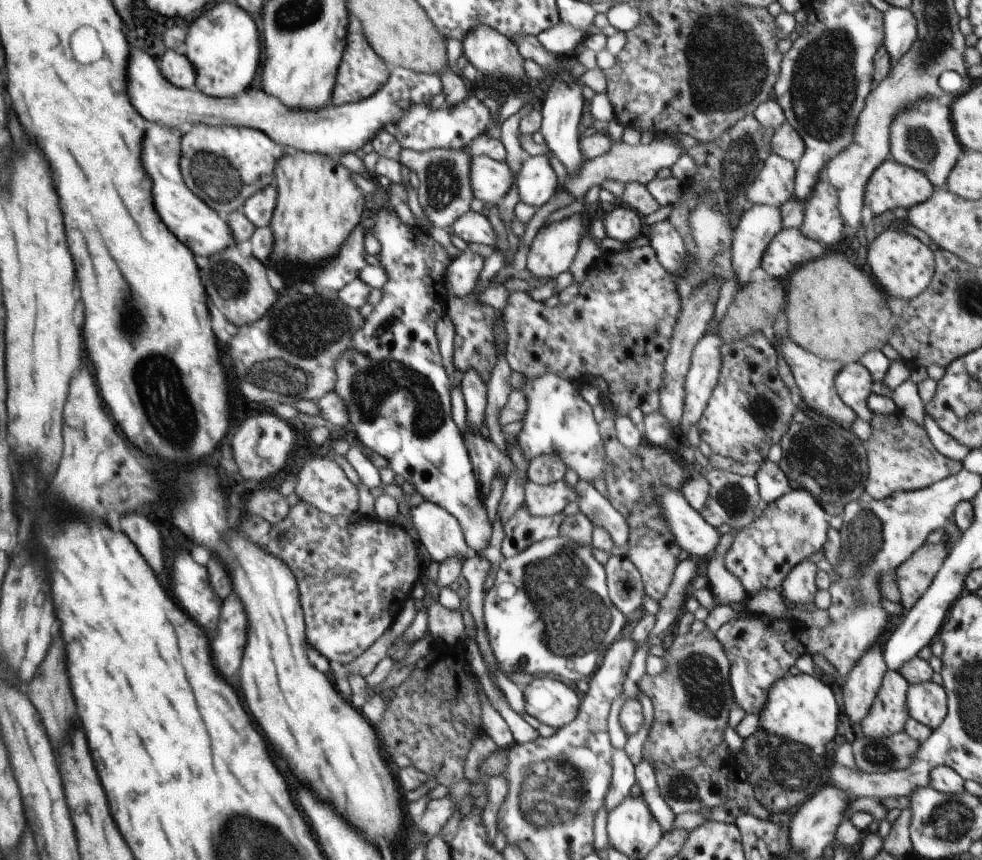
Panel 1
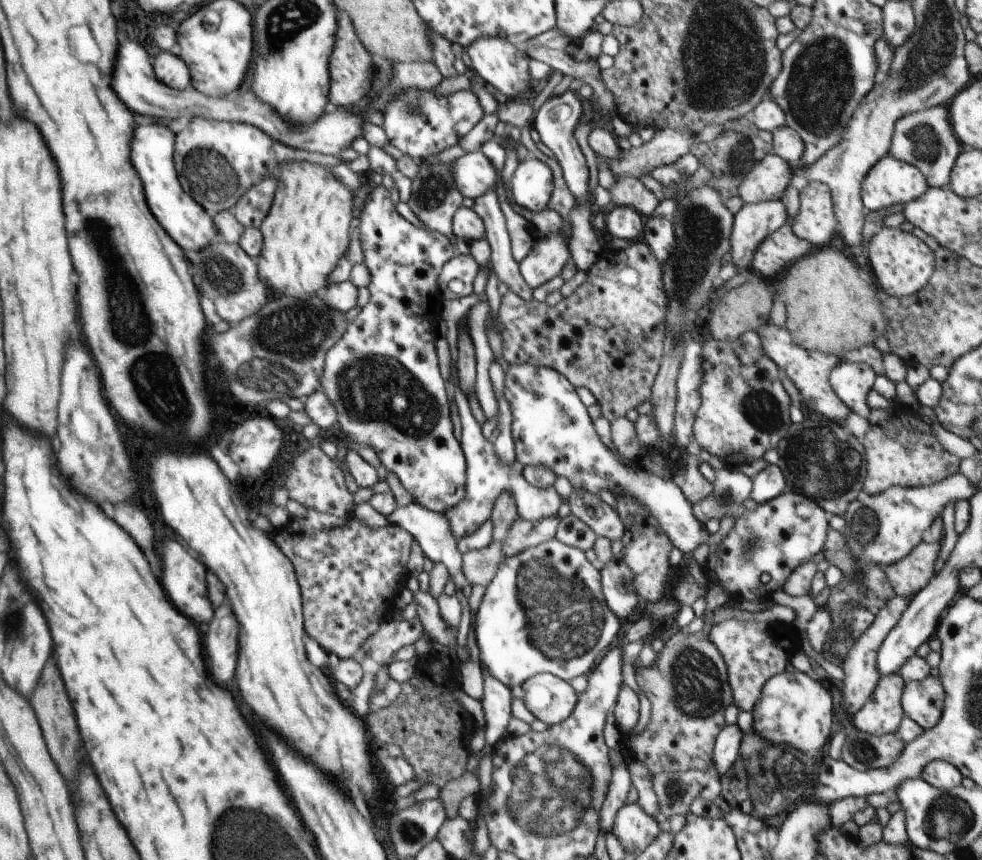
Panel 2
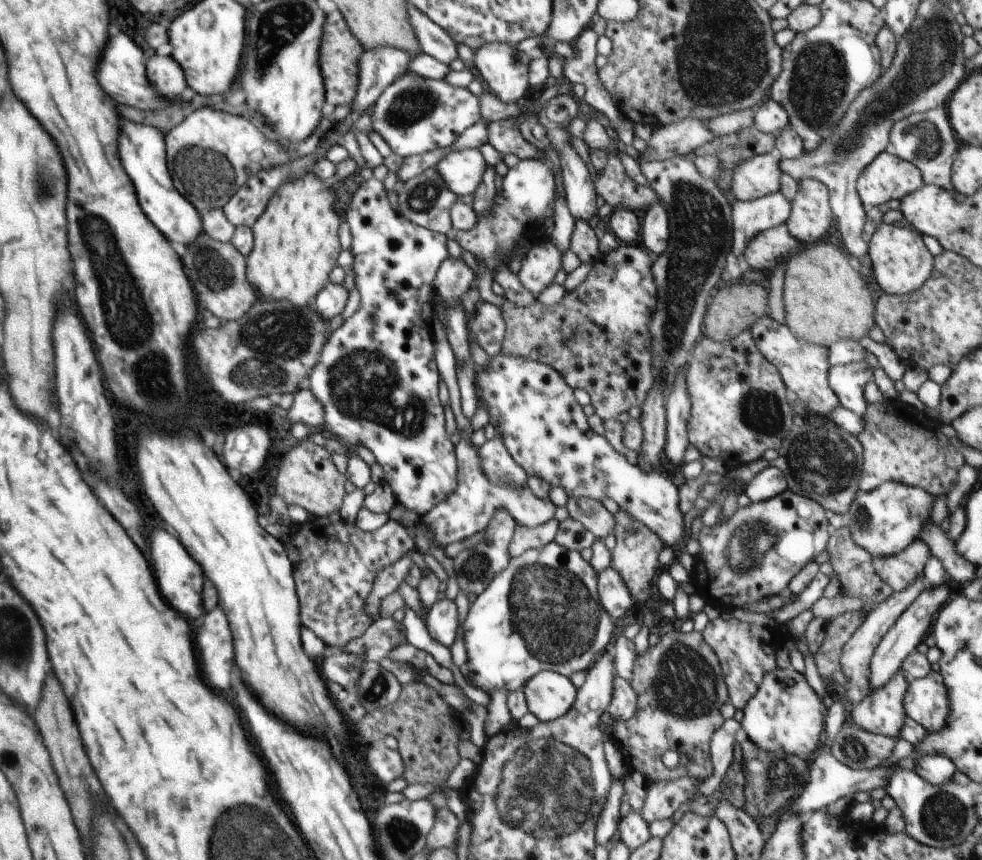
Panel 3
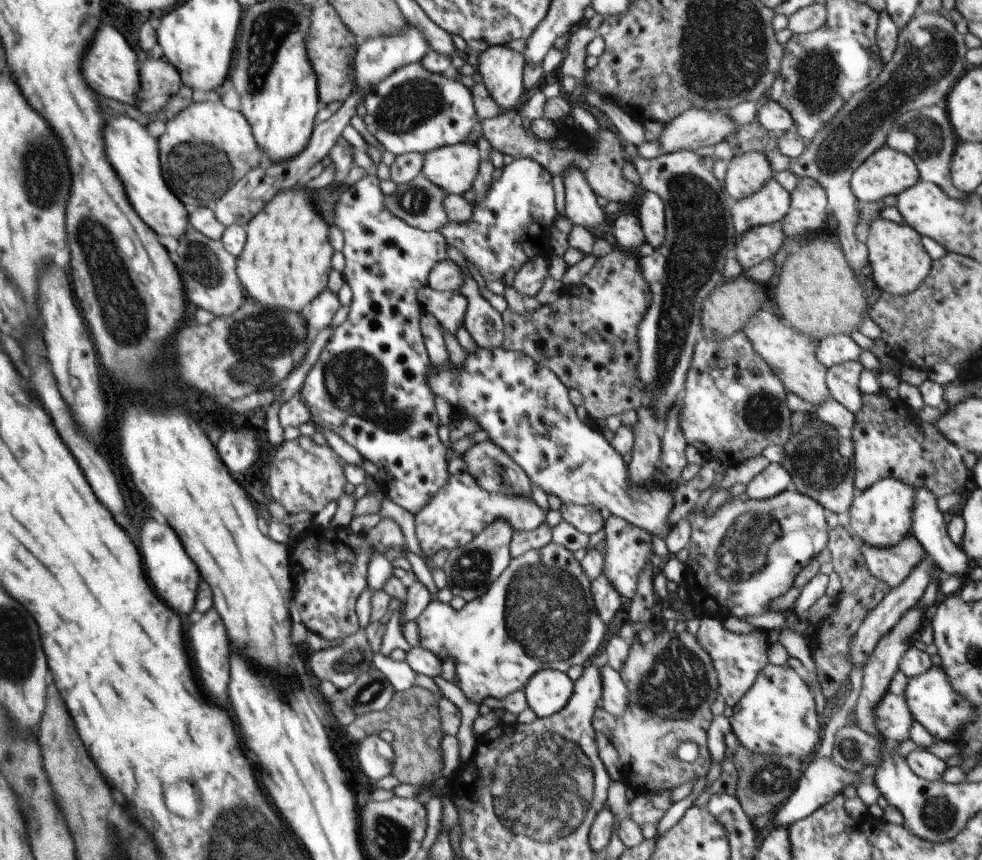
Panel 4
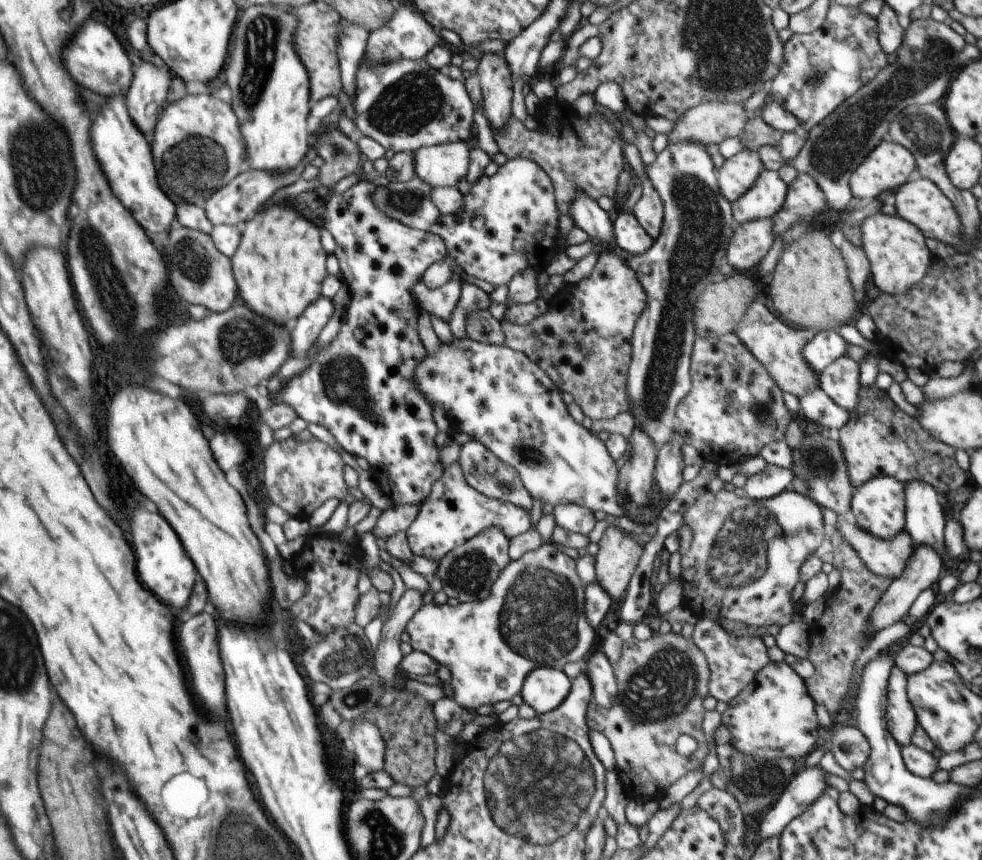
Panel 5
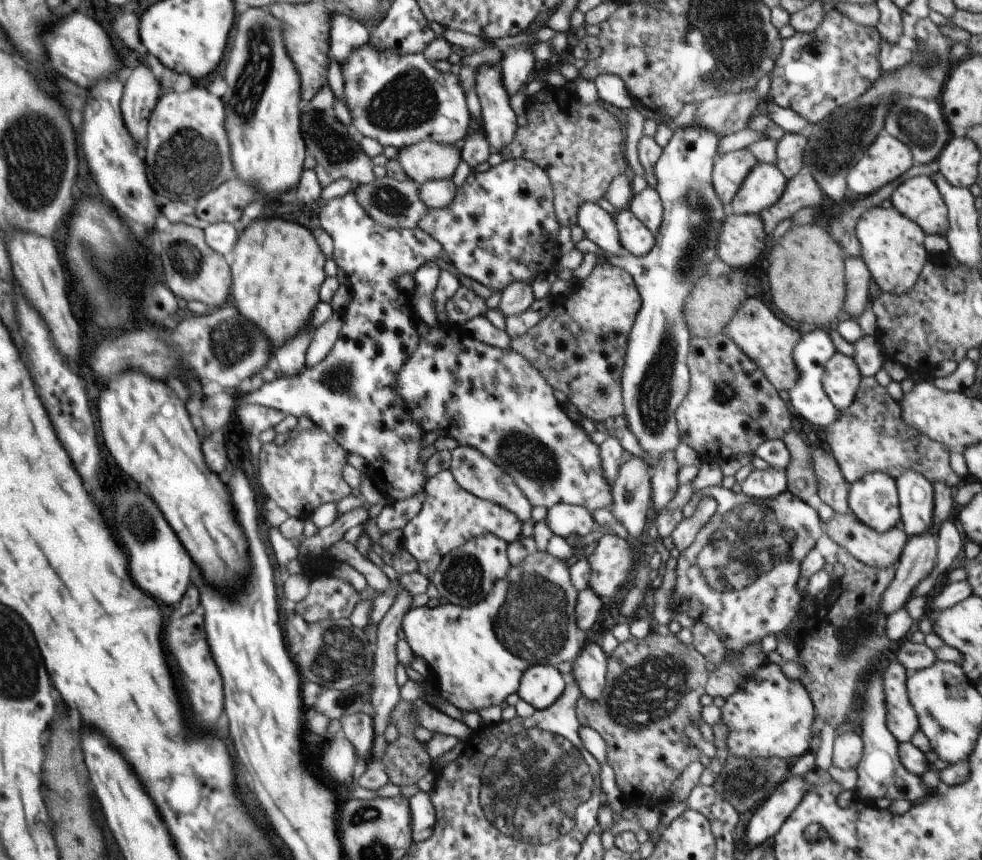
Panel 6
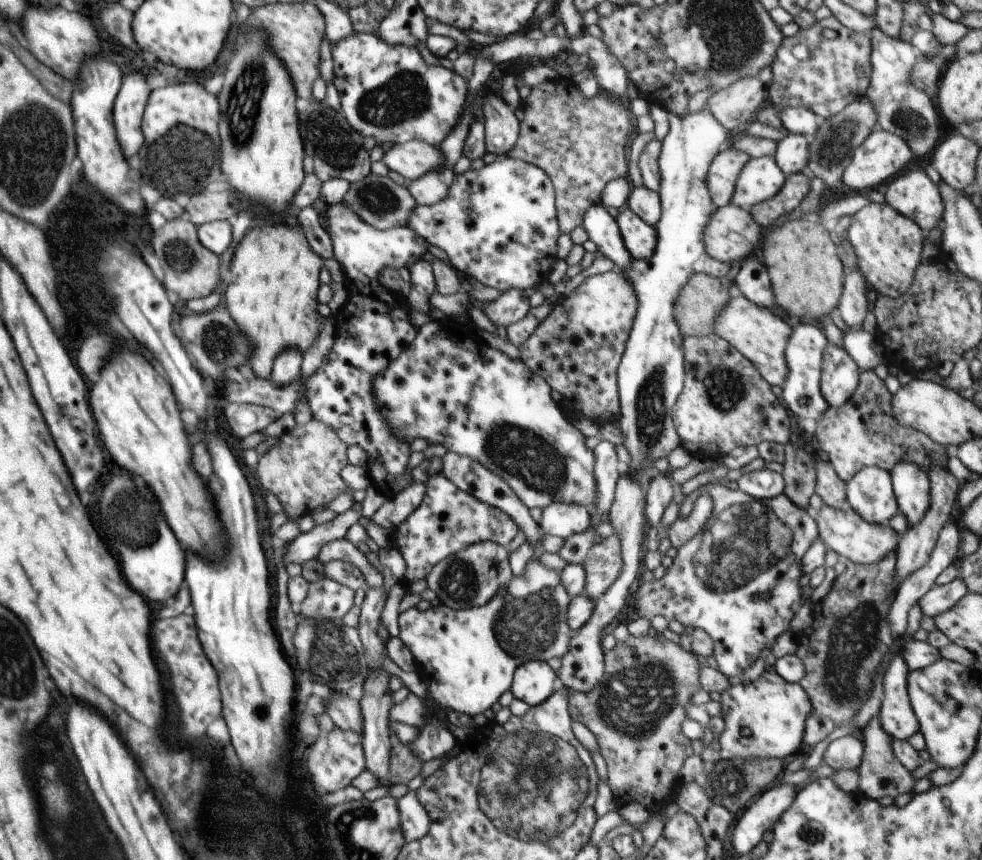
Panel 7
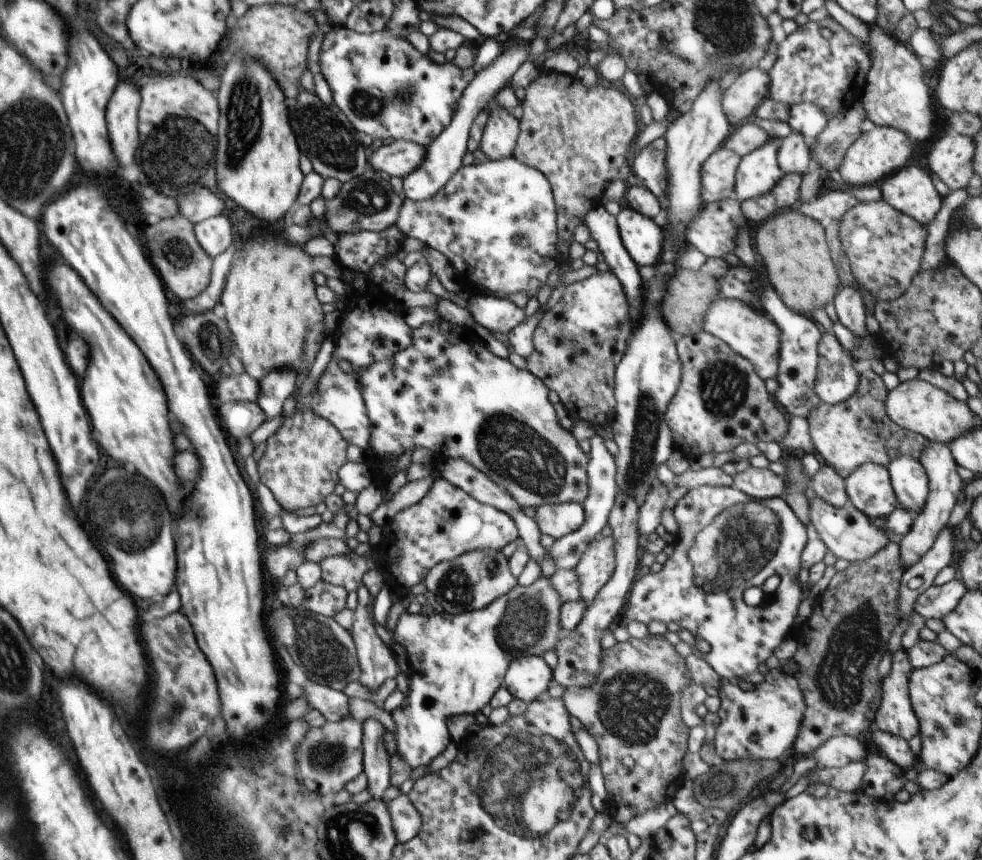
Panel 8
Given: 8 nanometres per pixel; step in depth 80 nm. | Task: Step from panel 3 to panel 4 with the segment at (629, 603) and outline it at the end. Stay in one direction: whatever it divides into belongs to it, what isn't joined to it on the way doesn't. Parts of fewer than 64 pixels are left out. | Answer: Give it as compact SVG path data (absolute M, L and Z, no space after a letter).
M604 573L592 580L591 591L598 614L608 625L616 616L616 612L625 605L626 600L617 592L613 584L610 583L610 579Z

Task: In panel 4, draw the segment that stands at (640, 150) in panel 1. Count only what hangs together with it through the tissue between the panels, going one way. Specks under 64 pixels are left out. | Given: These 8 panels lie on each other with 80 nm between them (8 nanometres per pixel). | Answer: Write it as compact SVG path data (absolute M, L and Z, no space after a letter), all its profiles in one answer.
M688 109L666 123L657 137L661 154L694 151L721 143L738 129L725 112Z

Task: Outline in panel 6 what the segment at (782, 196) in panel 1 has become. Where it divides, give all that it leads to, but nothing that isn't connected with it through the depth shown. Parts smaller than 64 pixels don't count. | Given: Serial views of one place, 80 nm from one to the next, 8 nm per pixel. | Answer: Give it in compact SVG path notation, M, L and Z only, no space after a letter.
M750 149L716 157L713 164L713 187L727 207L740 190L743 180L757 164L758 160Z

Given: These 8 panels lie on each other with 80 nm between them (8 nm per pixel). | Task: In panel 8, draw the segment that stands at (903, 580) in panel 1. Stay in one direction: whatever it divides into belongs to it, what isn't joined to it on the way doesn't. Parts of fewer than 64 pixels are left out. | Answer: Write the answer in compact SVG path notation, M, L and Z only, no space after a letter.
M816 497L810 503L811 513L809 519L814 525L819 539L827 546L827 550L834 553L837 558L844 558L850 563L868 561L878 551L881 551L890 541L896 539L875 525L864 513L861 513L854 505L835 507Z

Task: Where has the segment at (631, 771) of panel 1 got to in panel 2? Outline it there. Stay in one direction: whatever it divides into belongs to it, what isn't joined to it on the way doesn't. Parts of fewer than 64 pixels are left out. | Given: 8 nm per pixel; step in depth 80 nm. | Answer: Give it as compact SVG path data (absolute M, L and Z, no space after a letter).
M626 762L612 769L609 789L604 802L601 804L599 814L599 825L602 833L611 832L617 812L625 805L624 802L628 798L631 785L631 774Z

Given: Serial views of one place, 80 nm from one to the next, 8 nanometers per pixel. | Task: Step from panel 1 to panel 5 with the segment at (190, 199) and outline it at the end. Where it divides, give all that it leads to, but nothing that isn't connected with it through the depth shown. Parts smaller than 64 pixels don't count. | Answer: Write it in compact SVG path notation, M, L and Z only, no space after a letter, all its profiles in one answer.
M110 98L106 108L92 122L92 146L98 162L112 186L116 198L132 212L132 216L152 234L166 234L176 220L176 204L160 190L154 160L150 162L150 144L144 134L134 126L126 112L122 98Z

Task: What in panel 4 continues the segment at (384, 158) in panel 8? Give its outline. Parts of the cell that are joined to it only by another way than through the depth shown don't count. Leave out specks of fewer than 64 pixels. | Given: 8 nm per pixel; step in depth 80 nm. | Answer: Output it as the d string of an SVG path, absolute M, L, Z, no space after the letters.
M462 142L424 154L421 173L443 188L447 195L463 195L473 188L482 160L476 142Z

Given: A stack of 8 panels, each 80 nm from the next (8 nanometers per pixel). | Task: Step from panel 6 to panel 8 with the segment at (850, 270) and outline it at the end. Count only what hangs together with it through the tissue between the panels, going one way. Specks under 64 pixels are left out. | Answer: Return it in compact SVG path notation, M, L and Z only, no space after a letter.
M854 285L840 286L833 302L840 323L859 337L868 333L865 325L867 314L864 311L858 287L855 288Z

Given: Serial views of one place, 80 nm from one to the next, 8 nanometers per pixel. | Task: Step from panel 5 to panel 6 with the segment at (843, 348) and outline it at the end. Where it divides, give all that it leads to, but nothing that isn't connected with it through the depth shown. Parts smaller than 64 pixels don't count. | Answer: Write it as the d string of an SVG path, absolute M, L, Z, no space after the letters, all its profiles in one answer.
M818 328L801 336L800 342L793 350L793 359L799 370L799 379L796 386L788 391L792 412L795 412L804 420L808 420L814 429L826 430L833 422L838 420L841 412L832 404L830 398L823 389L822 377L826 363L837 352L828 328Z

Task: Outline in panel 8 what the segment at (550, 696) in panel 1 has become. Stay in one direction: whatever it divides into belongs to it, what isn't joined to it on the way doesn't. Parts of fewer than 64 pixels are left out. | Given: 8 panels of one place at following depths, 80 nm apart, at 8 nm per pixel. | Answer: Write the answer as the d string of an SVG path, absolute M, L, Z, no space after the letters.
M525 656L510 663L503 684L513 698L530 704L538 698L547 696L552 679L553 670L542 657Z

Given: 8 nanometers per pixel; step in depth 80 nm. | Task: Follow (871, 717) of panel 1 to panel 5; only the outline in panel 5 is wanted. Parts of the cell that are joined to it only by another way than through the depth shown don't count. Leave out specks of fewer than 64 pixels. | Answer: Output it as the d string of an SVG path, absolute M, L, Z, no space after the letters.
M894 665L887 686L885 721L889 733L901 747L911 743L913 732L918 726L914 707L907 697L907 680L908 675Z

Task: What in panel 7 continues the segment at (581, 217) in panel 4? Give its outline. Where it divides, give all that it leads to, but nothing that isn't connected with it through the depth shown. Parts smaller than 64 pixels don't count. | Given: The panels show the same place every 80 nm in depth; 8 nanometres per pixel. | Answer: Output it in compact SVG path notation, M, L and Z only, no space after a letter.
M602 204L594 205L586 209L582 226L588 238L598 247L600 255L610 258L616 269L622 271L627 278L632 256L625 247L617 220Z

